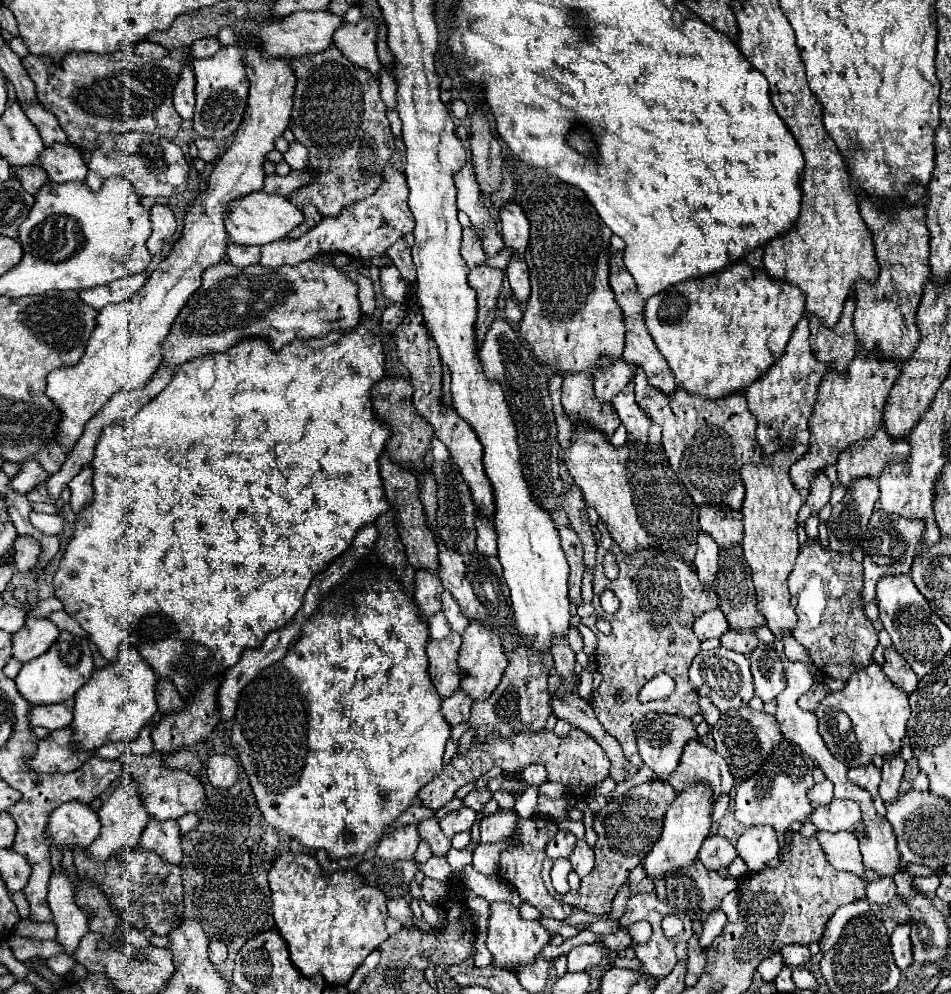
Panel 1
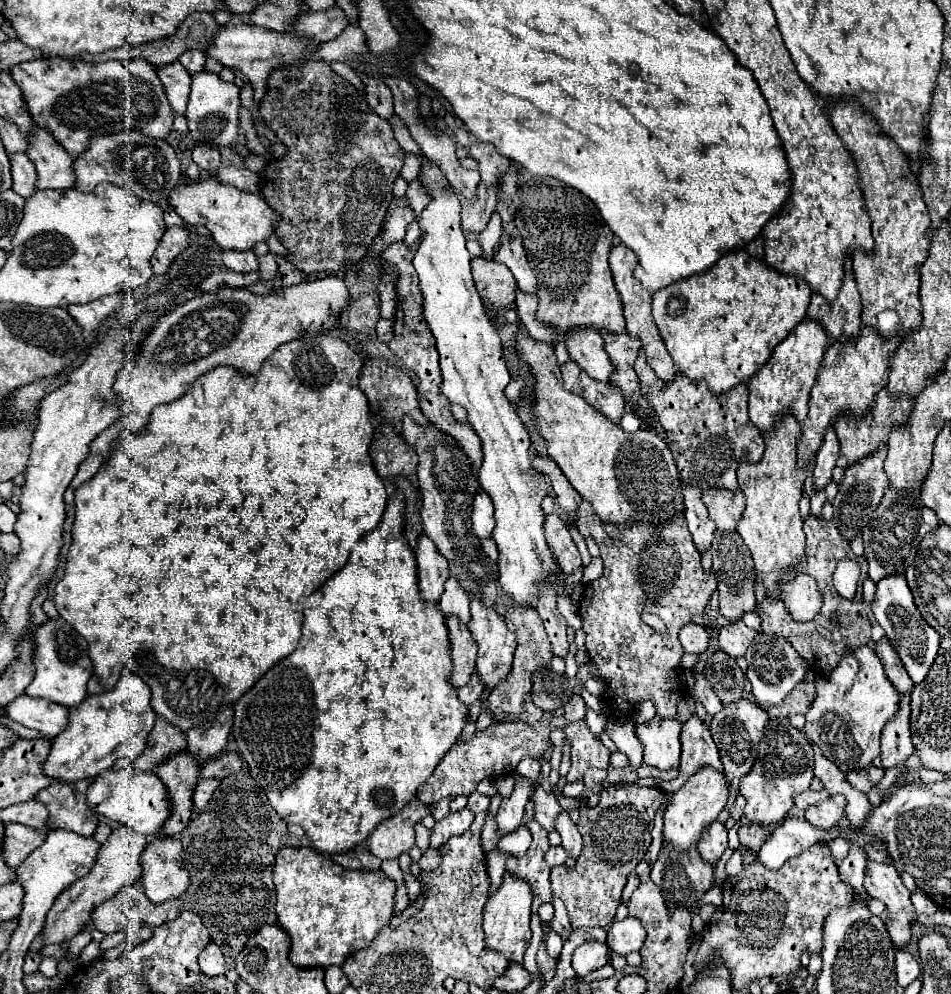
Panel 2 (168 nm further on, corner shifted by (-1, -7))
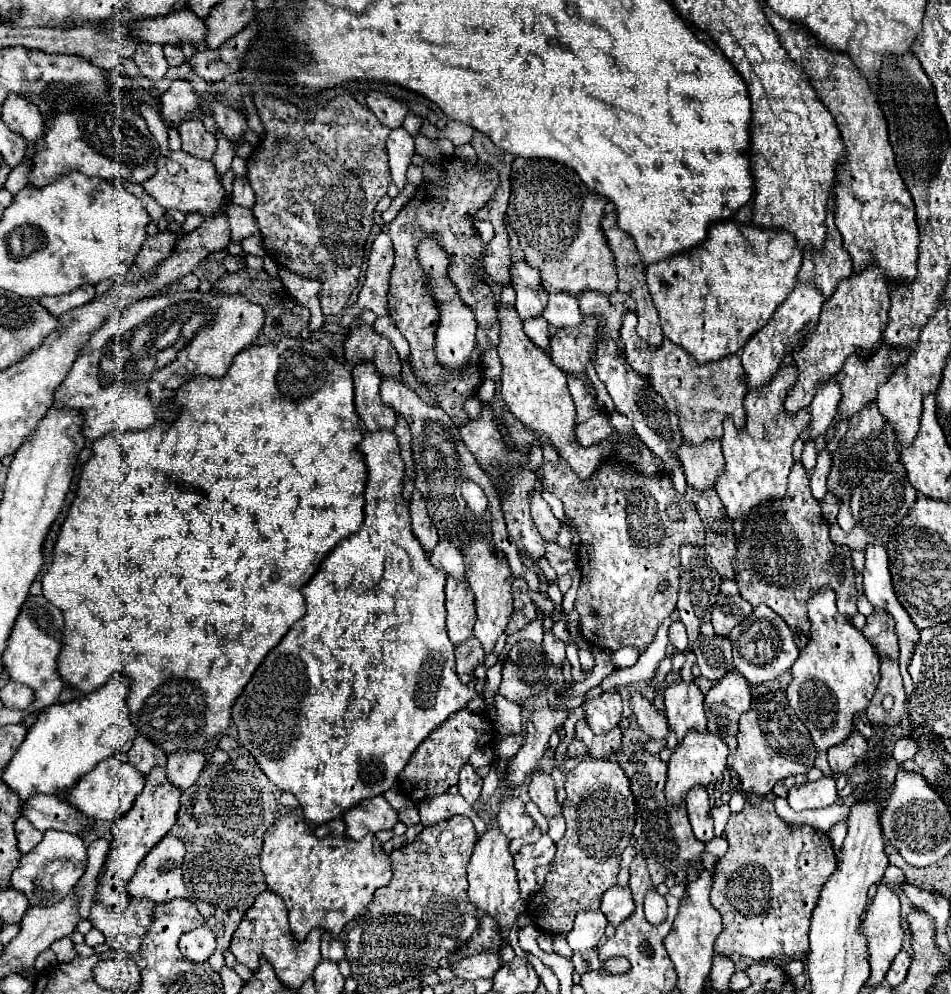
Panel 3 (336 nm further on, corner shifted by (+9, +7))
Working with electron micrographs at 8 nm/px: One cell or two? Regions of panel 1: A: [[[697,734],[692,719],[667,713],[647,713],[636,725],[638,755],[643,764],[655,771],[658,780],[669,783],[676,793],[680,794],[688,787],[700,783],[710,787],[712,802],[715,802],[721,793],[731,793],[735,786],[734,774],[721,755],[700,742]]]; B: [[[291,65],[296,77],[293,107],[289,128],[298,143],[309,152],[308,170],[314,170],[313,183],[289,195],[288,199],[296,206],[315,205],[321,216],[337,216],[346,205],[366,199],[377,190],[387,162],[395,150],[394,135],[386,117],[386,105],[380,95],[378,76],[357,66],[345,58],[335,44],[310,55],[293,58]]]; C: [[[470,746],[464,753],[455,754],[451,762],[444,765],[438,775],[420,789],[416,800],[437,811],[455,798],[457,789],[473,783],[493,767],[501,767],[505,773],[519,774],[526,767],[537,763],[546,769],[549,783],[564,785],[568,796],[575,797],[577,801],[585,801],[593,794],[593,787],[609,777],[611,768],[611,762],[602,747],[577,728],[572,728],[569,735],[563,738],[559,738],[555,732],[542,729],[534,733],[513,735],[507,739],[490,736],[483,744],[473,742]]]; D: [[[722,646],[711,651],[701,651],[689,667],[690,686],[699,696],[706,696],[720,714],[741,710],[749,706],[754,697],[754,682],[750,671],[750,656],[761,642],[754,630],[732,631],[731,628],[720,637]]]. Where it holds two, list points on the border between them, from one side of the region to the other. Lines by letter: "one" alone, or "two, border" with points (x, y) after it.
A: two, border (699, 742), (691, 740), (684, 747), (676, 768), (666, 780)
B: one
C: one
D: two, border (722, 646), (736, 652), (749, 658)

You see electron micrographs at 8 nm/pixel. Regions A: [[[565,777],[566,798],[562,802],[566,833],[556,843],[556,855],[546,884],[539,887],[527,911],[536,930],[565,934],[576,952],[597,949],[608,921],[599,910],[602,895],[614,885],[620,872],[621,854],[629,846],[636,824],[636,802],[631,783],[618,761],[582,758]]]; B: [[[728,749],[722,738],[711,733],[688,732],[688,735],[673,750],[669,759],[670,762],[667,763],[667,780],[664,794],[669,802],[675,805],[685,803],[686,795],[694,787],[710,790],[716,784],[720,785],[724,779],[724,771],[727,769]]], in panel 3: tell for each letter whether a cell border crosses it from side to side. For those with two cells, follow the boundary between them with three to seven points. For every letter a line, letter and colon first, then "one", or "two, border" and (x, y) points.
A: two, border (598, 910), (588, 909), (580, 911), (575, 916), (572, 927), (567, 932), (567, 935)
B: one

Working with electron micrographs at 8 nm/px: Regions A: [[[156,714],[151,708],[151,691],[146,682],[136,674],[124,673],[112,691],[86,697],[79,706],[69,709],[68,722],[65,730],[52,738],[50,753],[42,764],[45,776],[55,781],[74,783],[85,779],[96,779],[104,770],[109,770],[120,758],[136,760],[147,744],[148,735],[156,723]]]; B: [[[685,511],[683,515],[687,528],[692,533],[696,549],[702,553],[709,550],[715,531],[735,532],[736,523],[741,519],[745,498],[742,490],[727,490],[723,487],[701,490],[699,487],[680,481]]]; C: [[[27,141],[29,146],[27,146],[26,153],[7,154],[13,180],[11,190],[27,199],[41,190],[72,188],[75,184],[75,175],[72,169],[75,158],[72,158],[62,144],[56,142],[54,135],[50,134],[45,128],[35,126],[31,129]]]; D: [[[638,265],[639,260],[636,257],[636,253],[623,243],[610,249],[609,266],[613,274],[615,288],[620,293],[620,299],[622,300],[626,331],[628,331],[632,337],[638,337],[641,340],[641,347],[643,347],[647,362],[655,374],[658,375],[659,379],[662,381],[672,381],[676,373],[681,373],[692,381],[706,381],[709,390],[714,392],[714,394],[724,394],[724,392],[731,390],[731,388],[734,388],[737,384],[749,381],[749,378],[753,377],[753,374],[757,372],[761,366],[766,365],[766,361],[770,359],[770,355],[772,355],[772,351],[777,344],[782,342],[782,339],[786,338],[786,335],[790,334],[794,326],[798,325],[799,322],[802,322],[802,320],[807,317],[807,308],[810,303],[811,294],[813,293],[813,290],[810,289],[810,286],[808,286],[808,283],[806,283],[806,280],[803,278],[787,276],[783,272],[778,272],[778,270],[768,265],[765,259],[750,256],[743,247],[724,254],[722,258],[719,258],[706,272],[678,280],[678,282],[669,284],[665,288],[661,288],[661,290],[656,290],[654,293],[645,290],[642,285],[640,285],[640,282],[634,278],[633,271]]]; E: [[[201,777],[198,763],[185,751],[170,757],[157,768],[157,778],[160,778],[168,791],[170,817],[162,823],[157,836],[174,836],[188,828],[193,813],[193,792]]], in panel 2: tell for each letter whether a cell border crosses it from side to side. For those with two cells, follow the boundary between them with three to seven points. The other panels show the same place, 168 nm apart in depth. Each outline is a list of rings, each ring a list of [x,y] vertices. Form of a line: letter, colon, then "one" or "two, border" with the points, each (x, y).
A: one
B: two, border (702, 490), (700, 499), (716, 529)
C: two, border (26, 153), (37, 174), (34, 182), (34, 189), (36, 191)
D: two, border (653, 293), (651, 316), (677, 372)
E: one

